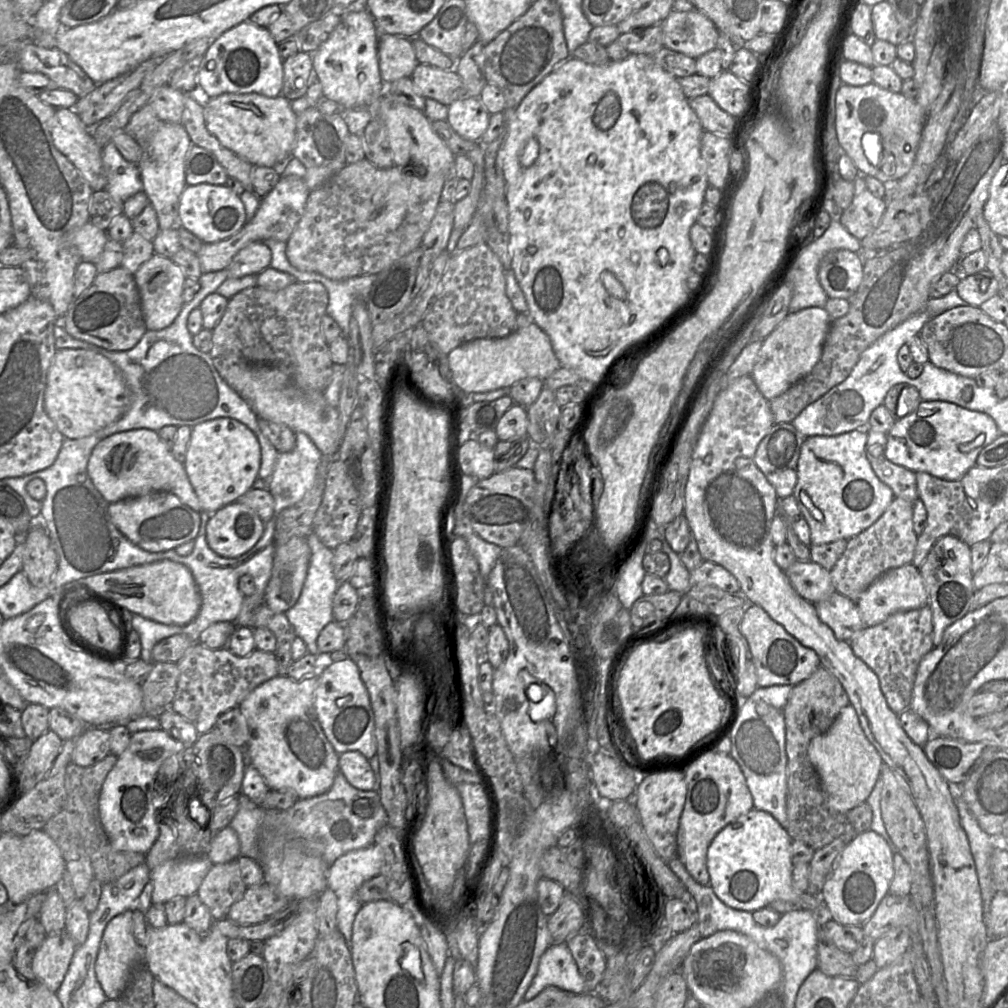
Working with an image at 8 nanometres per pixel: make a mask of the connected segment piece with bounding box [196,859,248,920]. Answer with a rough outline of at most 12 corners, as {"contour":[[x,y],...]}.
{"contour":[[236,859],[213,865],[196,895],[221,920],[247,889]]}

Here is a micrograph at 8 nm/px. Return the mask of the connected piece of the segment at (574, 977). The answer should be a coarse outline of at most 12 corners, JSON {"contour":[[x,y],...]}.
{"contour":[[567,942],[550,945],[524,995],[550,986],[576,995],[585,981]]}

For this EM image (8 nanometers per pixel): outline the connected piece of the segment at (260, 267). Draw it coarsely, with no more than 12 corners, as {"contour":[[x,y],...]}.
{"contour":[[263,242],[241,249],[227,267],[228,278],[258,275],[270,266]]}

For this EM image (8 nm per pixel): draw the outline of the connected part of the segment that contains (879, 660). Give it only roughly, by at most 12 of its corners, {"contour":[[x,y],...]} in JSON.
{"contour":[[927,604],[848,641],[896,714],[934,648]]}

